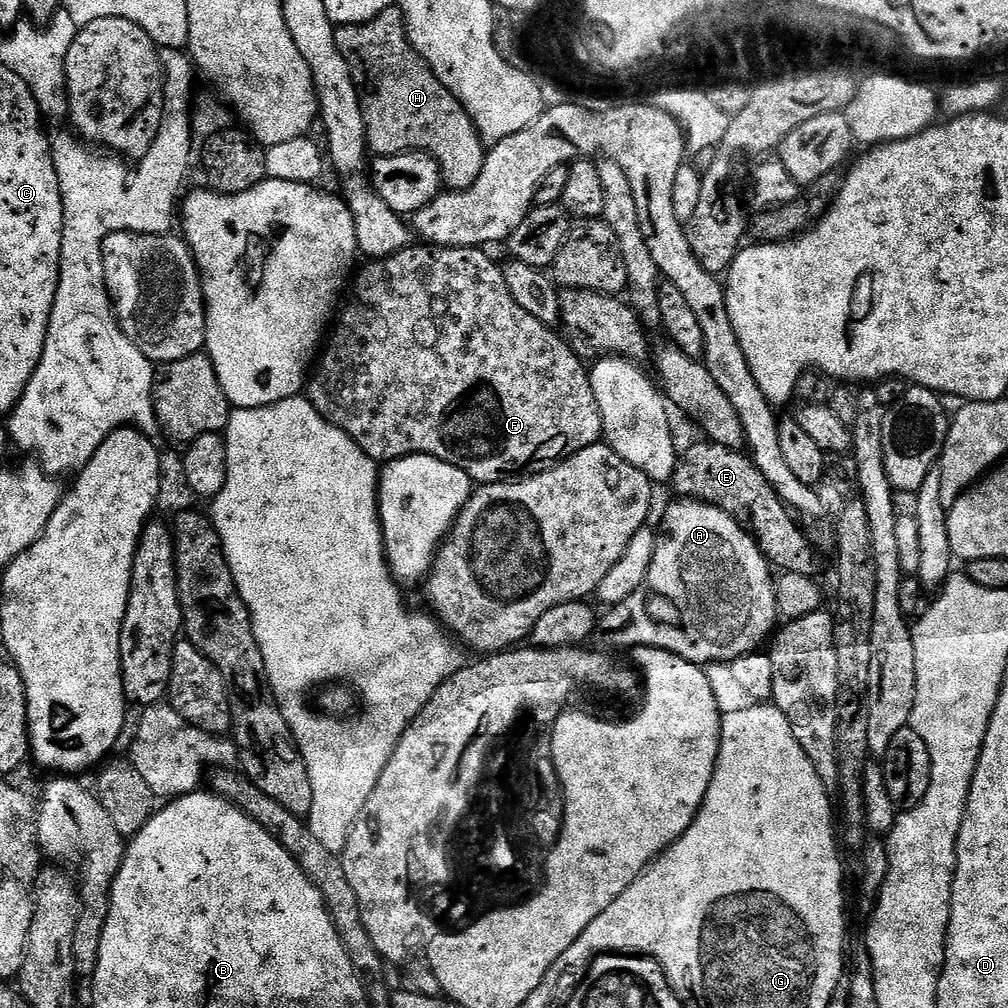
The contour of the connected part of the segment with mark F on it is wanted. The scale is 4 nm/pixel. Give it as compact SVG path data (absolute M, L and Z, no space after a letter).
M409 246L393 256L372 260L355 273L356 296L349 298L348 305L347 300L343 305L344 313L342 308L340 321L339 316L335 321L336 329L335 324L331 329L328 349L326 344L306 384L306 399L315 406L318 414L350 434L350 438L354 438L354 442L358 442L358 446L362 446L362 450L374 461L391 462L403 456L433 456L450 466L458 466L458 470L465 472L477 485L502 484L534 476L559 464L561 460L569 460L578 454L578 450L586 450L586 446L601 443L604 427L585 361L576 355L559 331L538 322L534 314L526 314L526 310L522 310L522 306L510 298L503 267L499 263L496 265L484 248L416 247Z

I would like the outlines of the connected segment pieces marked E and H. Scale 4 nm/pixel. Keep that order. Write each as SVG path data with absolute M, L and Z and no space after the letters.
M703 443L692 444L685 452L683 449L679 453L670 481L670 488L677 492L675 495L685 500L703 500L705 504L712 504L737 520L747 522L751 535L773 569L781 573L793 572L815 577L816 552L811 542L796 525L797 517L788 505L756 469L751 456L721 444Z
M387 8L386 10L382 10L382 14L378 14L374 19L368 20L364 24L339 25L336 29L336 41L338 42L338 50L342 54L342 58L346 58L346 66L350 66L350 74L354 78L356 89L360 95L360 105L362 106L362 114L364 115L364 129L366 130L366 138L368 139L367 147L371 151L373 148L373 153L376 156L397 156L403 152L427 152L428 155L433 156L439 162L440 179L449 189L459 190L474 186L478 174L482 174L486 145L481 140L478 130L470 118L470 114L466 114L462 102L458 102L458 98L454 94L450 94L450 90L446 90L446 86L442 86L442 82L438 82L434 70L430 70L428 63L416 53L414 46L409 42L408 25L404 23L404 13L399 8Z

